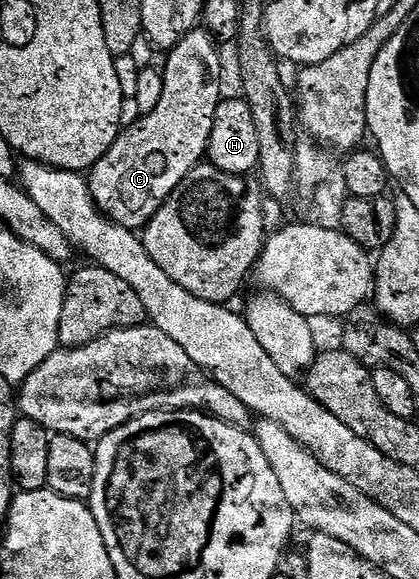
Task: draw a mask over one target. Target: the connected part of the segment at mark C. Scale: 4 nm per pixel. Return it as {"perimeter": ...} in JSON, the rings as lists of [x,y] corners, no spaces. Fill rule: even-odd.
{"perimeter":[[[195,28],[190,30],[184,35],[179,42],[174,45],[174,49],[169,51],[168,57],[170,58],[164,65],[162,70],[162,79],[164,80],[164,92],[160,92],[160,104],[156,104],[156,108],[152,108],[152,112],[141,115],[137,120],[125,127],[122,133],[118,135],[118,139],[112,144],[112,148],[108,148],[108,152],[104,152],[104,156],[100,156],[100,160],[95,166],[90,167],[88,171],[88,181],[90,184],[90,195],[94,198],[94,203],[98,205],[99,210],[106,215],[107,218],[111,218],[116,224],[120,224],[124,228],[133,230],[135,232],[141,231],[148,223],[156,216],[156,212],[160,212],[160,208],[168,200],[168,196],[172,196],[172,192],[175,188],[181,184],[193,170],[199,169],[200,163],[198,162],[207,157],[206,149],[210,143],[210,137],[212,136],[212,124],[216,120],[216,108],[219,102],[224,97],[224,91],[222,91],[222,58],[218,55],[219,43],[216,41],[213,34],[205,28]]]}

